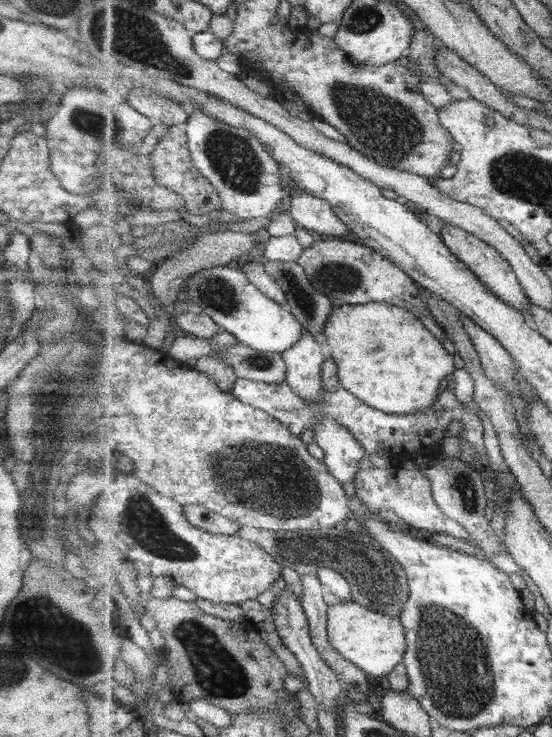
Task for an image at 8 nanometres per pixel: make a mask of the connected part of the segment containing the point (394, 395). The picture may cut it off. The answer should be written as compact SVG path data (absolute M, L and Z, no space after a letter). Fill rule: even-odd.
M374 302L335 306L325 323L324 334L337 363L341 384L365 404L389 414L428 411L440 398L443 380L461 364L452 348L435 338L414 312L395 304Z

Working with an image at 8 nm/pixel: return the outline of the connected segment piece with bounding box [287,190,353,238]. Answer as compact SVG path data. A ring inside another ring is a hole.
M302 190L301 194L296 194L289 198L287 213L297 221L298 226L316 231L320 234L343 238L348 232L353 233L352 230L337 217L333 205L328 200L315 196L307 191Z

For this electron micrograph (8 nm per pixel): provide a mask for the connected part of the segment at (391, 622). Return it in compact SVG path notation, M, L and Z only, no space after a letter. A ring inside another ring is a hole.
M357 602L337 603L328 610L329 641L347 660L371 678L385 677L402 663L408 650L408 638L401 617L391 617Z

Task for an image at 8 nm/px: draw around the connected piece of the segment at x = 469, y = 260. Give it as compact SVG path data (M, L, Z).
M445 222L439 233L444 243L451 249L451 252L456 253L462 261L465 261L465 264L480 277L480 280L486 284L486 287L489 287L489 290L492 290L496 296L500 296L507 304L513 305L527 318L529 317L531 300L528 297L528 293L524 291L517 273L512 267L512 263L492 244L481 240L480 237L475 236L472 232L467 232L460 226L447 222Z

